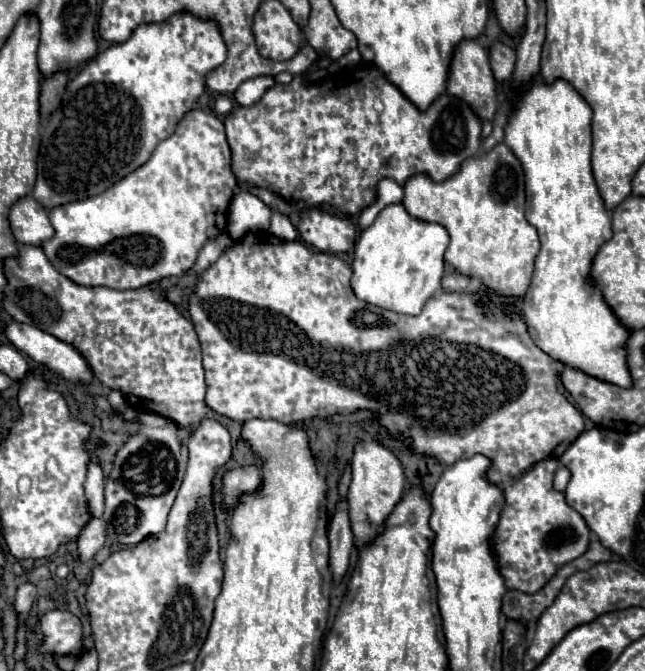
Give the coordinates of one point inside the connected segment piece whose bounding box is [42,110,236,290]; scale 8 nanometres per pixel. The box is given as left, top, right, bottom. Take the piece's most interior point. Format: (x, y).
(152, 224)

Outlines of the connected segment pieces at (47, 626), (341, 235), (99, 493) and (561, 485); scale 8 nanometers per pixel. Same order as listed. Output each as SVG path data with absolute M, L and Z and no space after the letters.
M52 610L40 618L40 628L44 634L44 644L40 652L74 654L82 642L82 624L70 612Z
M306 210L300 214L298 232L306 244L320 252L346 252L354 246L356 226L350 218L330 216L322 210Z
M96 462L88 464L88 476L86 476L84 488L86 488L86 500L88 500L90 514L100 518L104 510L104 474Z
M560 466L560 468L556 470L556 476L554 476L554 488L556 488L558 492L564 492L568 480L570 480L570 472L568 472L564 466Z

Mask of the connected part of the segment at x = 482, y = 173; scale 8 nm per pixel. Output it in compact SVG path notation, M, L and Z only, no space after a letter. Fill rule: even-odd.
M496 144L494 150L468 158L456 176L440 184L424 174L412 176L404 186L402 204L412 218L446 228L450 244L444 260L458 274L478 278L498 296L514 300L526 296L540 242L536 228L524 216L526 194L522 164L506 144Z

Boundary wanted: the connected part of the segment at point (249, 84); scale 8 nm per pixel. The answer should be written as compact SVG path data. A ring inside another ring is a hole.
M256 76L256 78L250 78L246 82L242 82L238 86L238 90L234 92L234 100L240 104L240 106L252 106L254 102L258 102L262 98L262 94L274 86L274 78L272 76Z

